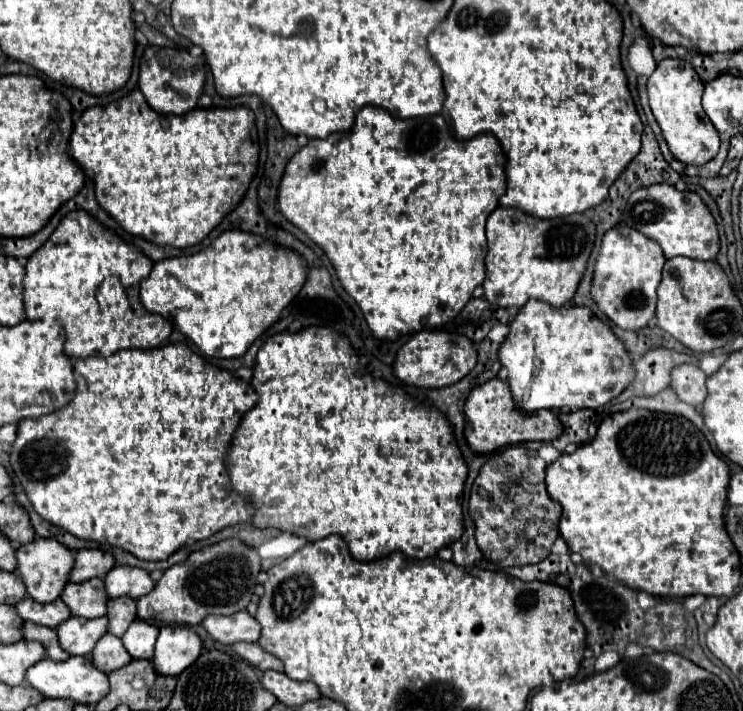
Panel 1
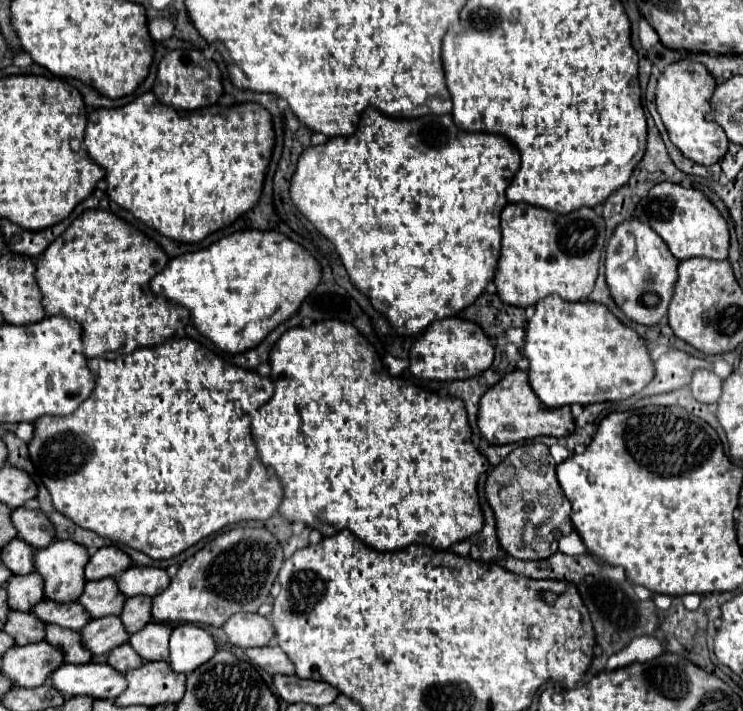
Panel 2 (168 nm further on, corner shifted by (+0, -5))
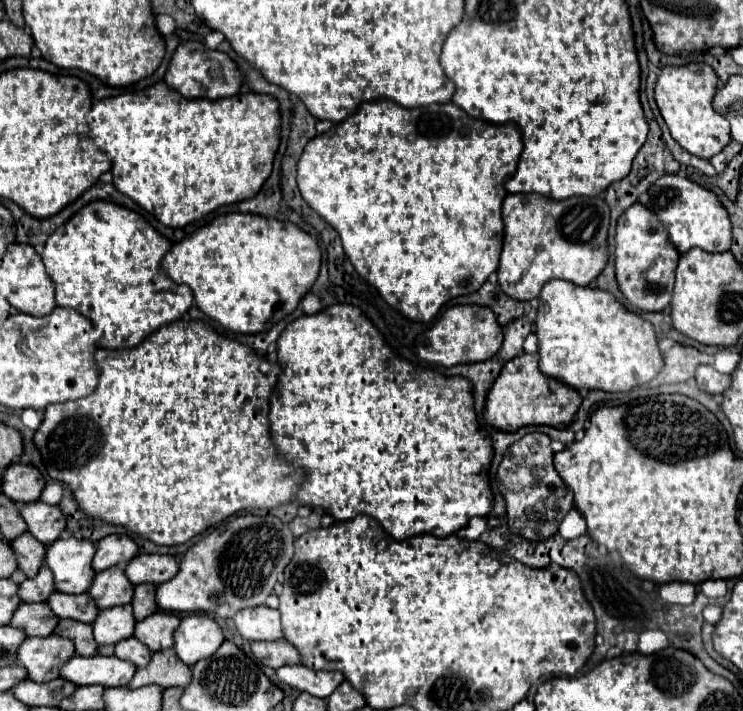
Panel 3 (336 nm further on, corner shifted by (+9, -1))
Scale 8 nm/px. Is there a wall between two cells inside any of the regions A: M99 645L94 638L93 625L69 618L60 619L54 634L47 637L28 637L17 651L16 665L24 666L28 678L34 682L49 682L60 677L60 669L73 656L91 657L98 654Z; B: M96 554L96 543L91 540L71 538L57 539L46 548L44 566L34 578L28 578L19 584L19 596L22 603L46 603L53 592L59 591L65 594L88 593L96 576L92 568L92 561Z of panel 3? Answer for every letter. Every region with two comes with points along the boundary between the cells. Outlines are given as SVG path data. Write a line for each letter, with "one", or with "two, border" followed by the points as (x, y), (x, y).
A: two, border (54, 634), (68, 637), (74, 643), (74, 652), (76, 654)
B: two, border (44, 565), (53, 574), (56, 590)

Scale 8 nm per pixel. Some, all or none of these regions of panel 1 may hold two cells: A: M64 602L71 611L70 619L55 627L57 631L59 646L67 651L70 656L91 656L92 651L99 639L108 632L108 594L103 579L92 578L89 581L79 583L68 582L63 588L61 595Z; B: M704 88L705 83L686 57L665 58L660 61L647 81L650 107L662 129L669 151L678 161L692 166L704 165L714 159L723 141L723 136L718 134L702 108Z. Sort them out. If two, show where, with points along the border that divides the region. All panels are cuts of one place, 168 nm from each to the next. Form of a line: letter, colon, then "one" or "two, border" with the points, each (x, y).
A: two, border (73, 616), (88, 618), (106, 616)
B: one

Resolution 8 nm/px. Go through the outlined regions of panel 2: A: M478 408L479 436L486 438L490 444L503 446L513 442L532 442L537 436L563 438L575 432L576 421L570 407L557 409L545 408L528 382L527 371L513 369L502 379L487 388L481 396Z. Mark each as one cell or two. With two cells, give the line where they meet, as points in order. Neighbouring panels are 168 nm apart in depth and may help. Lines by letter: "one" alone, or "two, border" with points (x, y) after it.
A: one

